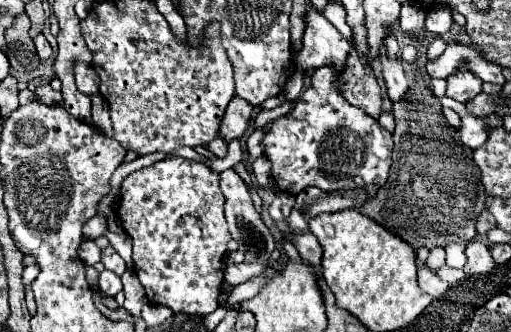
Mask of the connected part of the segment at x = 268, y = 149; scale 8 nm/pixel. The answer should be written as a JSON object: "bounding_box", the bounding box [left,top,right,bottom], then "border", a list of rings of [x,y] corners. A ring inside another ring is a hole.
{"bounding_box":[262,65,392,197],"border":[[[332,65],[320,67],[310,77],[310,87],[300,95],[294,103],[292,111],[280,119],[276,119],[270,129],[264,133],[262,147],[264,157],[272,163],[272,179],[276,181],[278,189],[284,193],[300,193],[306,187],[318,187],[322,191],[340,191],[340,189],[354,189],[366,187],[368,195],[374,197],[378,187],[382,187],[388,179],[392,167],[392,133],[386,131],[376,119],[366,115],[362,109],[352,107],[340,89],[342,71],[336,71]]]}

